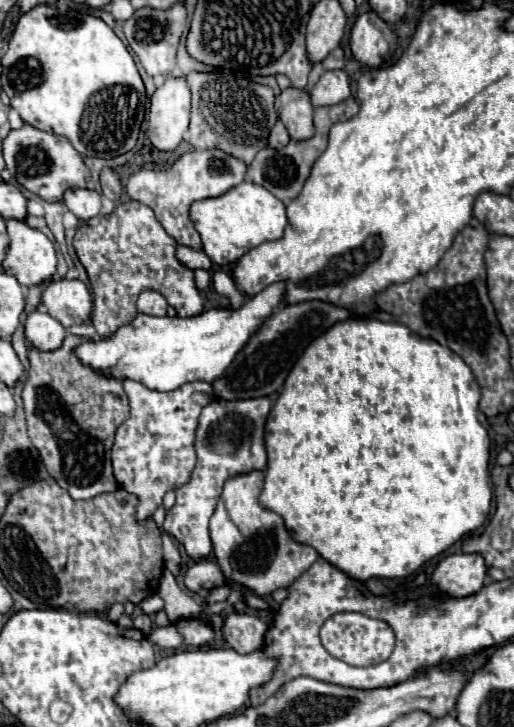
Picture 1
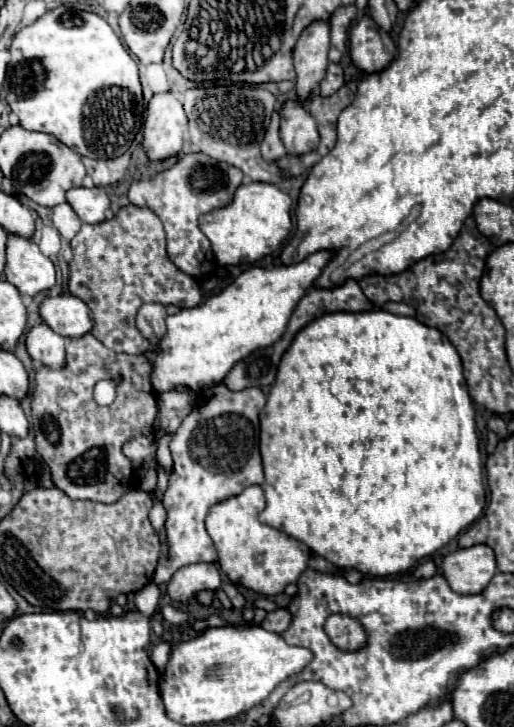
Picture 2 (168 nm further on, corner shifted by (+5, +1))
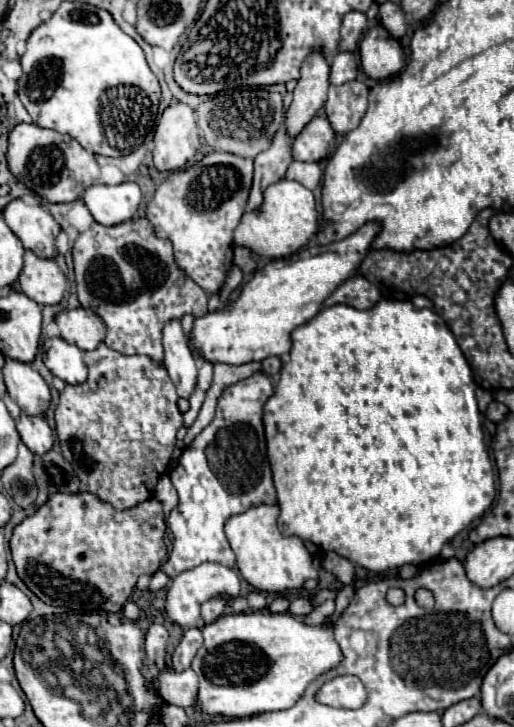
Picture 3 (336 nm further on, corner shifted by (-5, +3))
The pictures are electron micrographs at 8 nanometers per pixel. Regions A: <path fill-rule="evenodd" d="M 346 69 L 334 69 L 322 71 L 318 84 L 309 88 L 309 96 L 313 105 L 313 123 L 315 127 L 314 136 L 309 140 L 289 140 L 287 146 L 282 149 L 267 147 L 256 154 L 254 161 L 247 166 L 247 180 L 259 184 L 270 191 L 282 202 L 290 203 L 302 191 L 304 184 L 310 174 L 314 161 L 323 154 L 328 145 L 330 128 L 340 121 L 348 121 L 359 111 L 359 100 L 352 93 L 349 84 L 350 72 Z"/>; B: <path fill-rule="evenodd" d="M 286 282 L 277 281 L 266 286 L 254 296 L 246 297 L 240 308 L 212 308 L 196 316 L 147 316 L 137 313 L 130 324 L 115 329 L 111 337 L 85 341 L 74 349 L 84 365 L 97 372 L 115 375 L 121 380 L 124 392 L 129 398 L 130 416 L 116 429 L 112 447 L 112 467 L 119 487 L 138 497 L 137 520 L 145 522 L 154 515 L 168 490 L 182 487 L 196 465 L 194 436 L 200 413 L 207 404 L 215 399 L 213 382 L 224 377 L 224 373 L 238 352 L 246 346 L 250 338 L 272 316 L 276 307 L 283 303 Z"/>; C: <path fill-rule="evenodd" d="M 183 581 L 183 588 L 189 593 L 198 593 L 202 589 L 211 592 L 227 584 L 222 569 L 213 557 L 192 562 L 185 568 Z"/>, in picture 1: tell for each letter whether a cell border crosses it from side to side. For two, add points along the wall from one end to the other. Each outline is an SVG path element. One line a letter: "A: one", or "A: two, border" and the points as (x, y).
A: two, border (352, 94), (341, 102), (313, 107)
B: two, border (121, 381), (124, 378), (135, 379), (160, 391), (170, 391), (195, 380), (211, 384)
C: one

